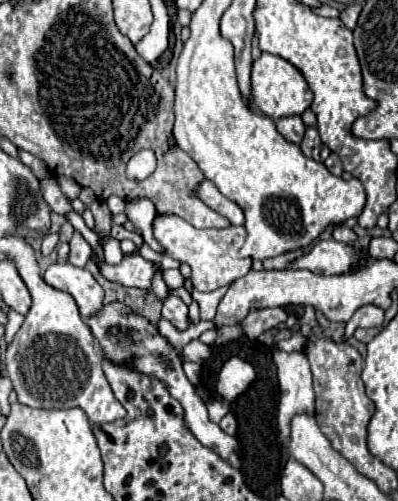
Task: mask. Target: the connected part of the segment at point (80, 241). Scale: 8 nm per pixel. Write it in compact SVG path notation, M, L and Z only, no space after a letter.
M74 232L72 240L70 240L70 254L68 254L66 262L72 264L72 266L80 266L82 268L82 266L86 266L86 262L90 260L90 256L92 256L92 250L86 244L86 240L82 238L82 234Z

